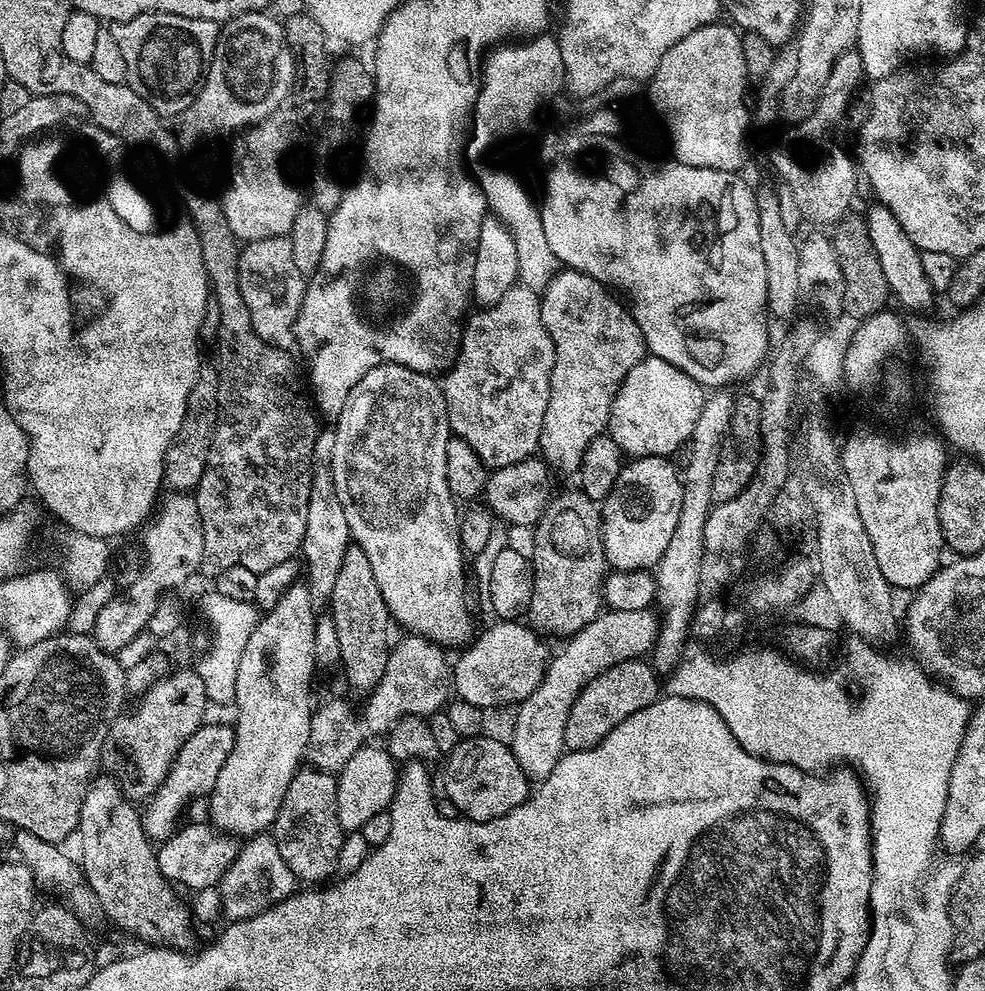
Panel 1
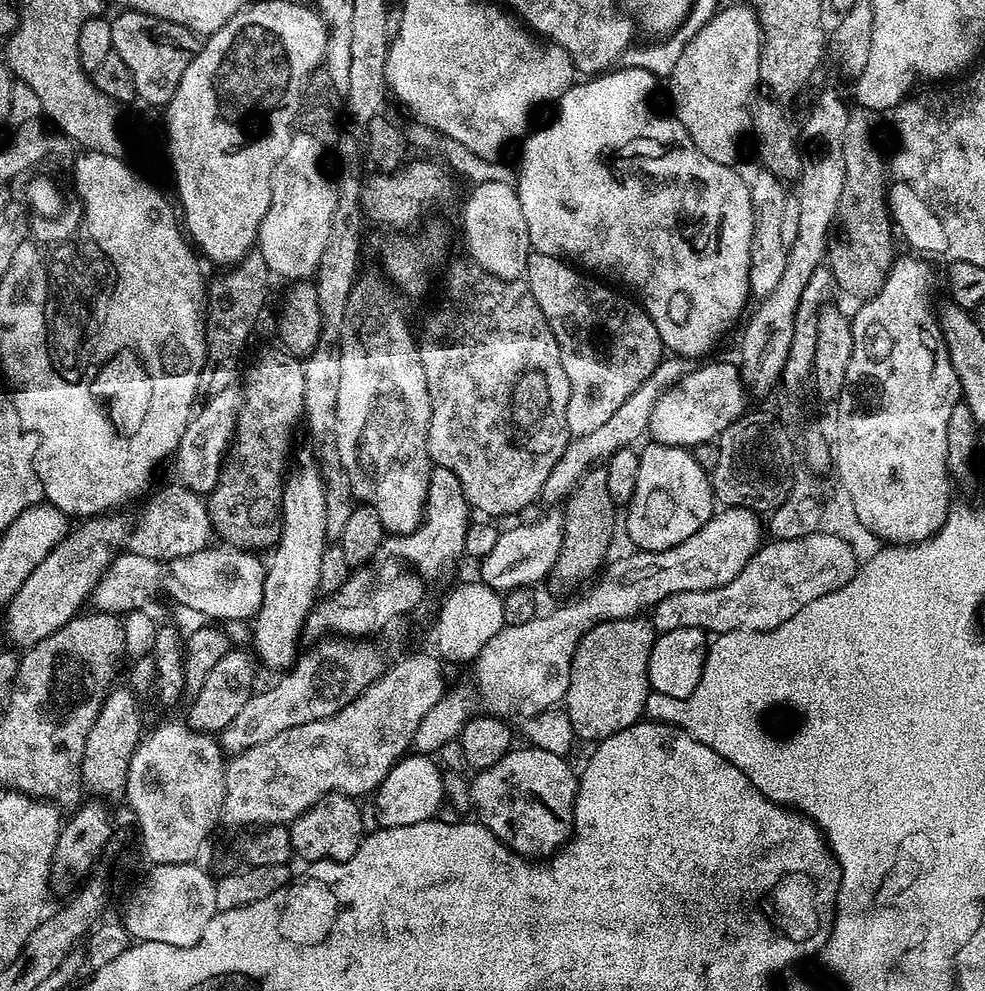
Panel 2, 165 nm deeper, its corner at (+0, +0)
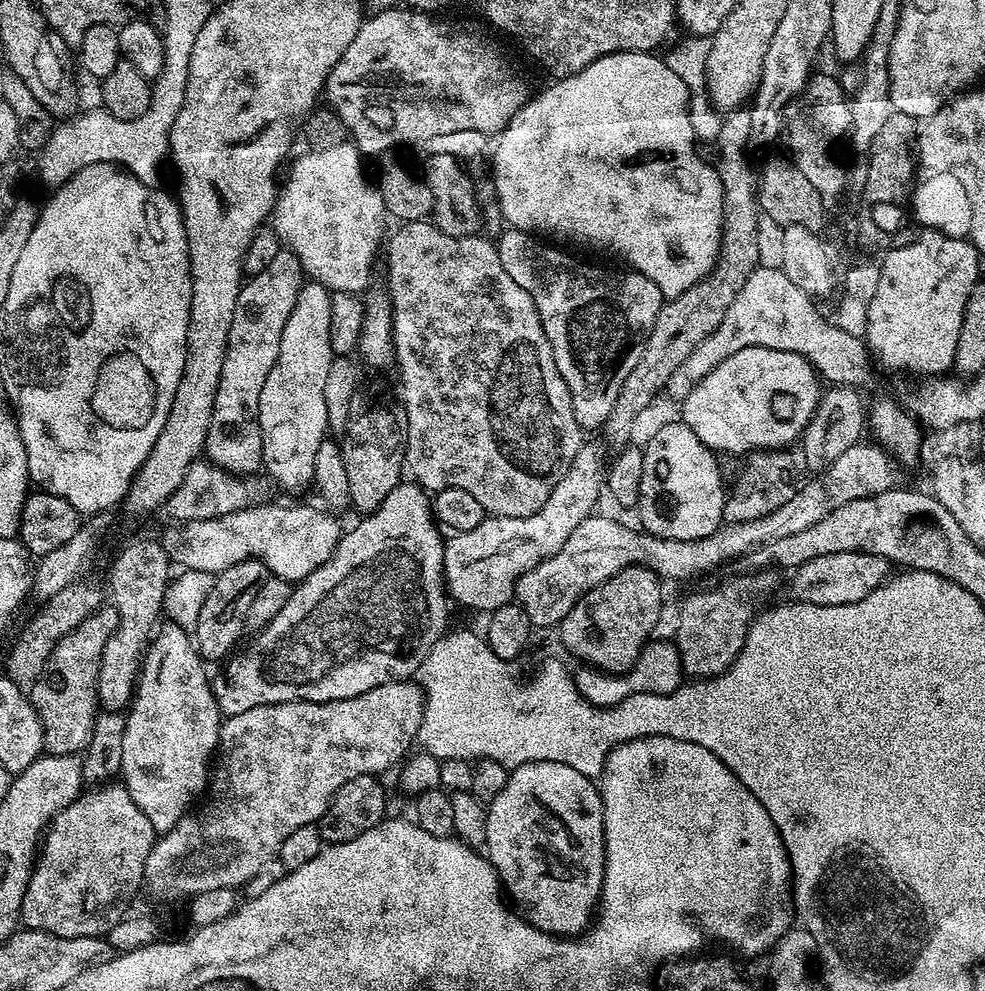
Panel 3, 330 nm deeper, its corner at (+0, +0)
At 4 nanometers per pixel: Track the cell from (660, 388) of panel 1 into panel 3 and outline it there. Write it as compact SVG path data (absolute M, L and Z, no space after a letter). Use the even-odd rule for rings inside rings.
M746 348L710 370L682 401L682 423L717 454L787 449L803 437L822 395L822 380L811 360L798 353Z

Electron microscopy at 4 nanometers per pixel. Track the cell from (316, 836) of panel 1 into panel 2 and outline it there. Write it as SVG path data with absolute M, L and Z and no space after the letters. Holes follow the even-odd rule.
M327 792L314 806L307 808L301 816L288 825L292 839L292 851L304 862L314 860L349 860L358 850L366 833L362 826L360 804L343 792Z

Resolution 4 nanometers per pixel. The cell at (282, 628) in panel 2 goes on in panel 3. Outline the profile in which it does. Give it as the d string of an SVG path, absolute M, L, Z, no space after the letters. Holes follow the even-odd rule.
M315 282L305 283L298 294L298 302L294 310L290 312L290 318L286 320L286 327L282 330L282 342L278 345L278 362L274 362L274 370L266 377L266 383L262 387L262 394L259 395L258 401L258 422L261 426L262 438L262 456L263 471L268 471L278 483L284 488L304 488L313 483L312 475L314 474L314 458L318 454L318 446L326 439L326 433L329 431L328 419L326 418L326 378L329 376L330 366L334 353L332 351L332 293L323 288L321 284Z

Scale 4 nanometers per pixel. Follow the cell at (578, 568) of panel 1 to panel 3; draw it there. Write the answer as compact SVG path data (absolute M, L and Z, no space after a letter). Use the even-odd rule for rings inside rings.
M744 106L731 109L723 117L718 138L714 143L714 150L717 152L714 167L722 182L724 210L720 255L708 275L702 277L694 286L690 286L690 290L665 299L658 310L658 318L654 318L654 326L642 350L642 358L638 358L638 366L634 366L634 370L630 370L629 376L626 377L626 382L622 382L622 390L618 390L618 402L614 402L614 410L610 410L610 418L606 418L602 429L603 443L613 453L629 447L631 440L628 439L631 438L640 415L651 406L652 399L659 392L663 393L667 389L671 375L678 366L686 362L686 358L694 353L695 348L719 326L727 308L738 298L739 291L761 263L760 177L757 169L752 169L752 164L748 161L748 143L751 138L749 109Z

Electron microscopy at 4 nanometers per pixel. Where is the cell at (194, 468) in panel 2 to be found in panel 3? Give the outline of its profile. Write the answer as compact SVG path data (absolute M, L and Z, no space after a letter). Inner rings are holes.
M287 250L274 254L266 270L248 276L241 283L238 302L234 306L234 318L230 322L226 362L222 362L222 382L218 384L204 451L211 463L233 475L251 475L261 469L263 456L261 426L258 422L259 395L262 394L270 370L274 370L274 362L278 362L282 330L305 283L306 273L300 260Z

